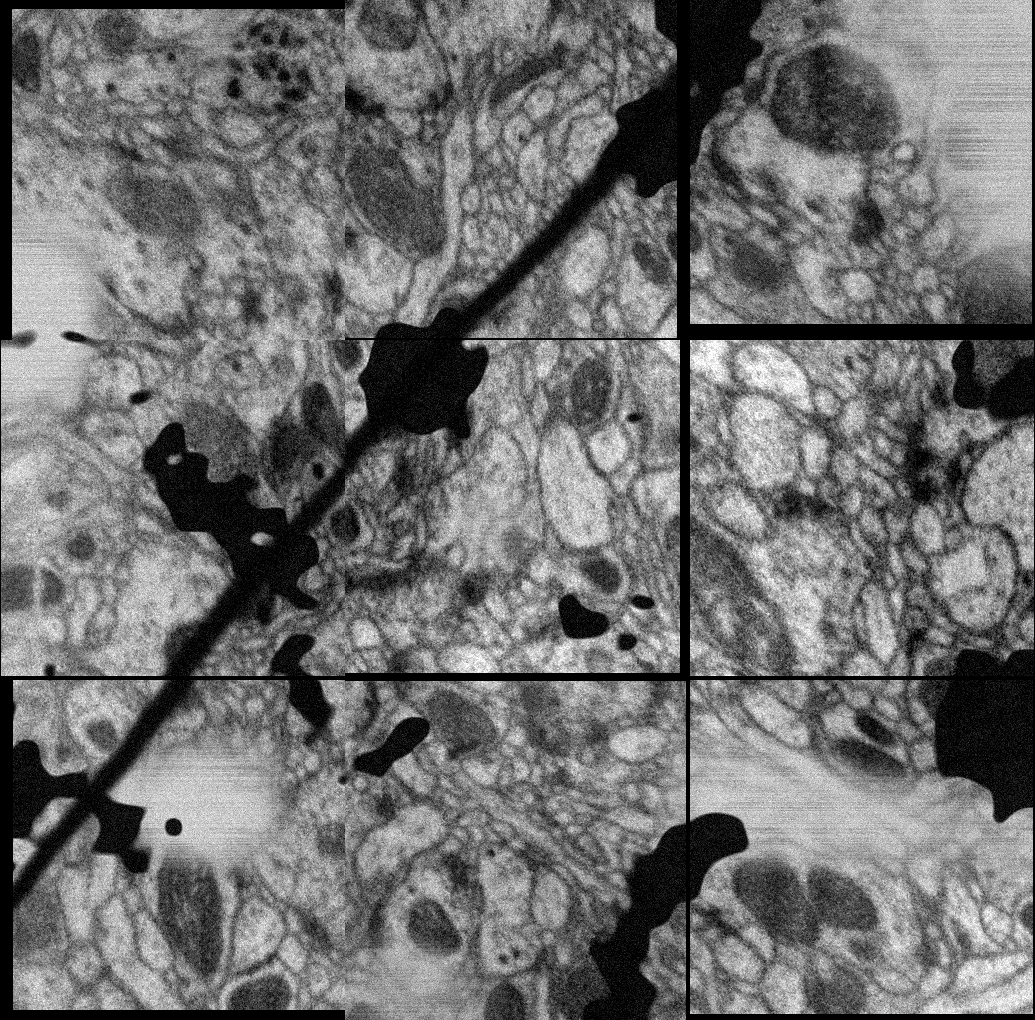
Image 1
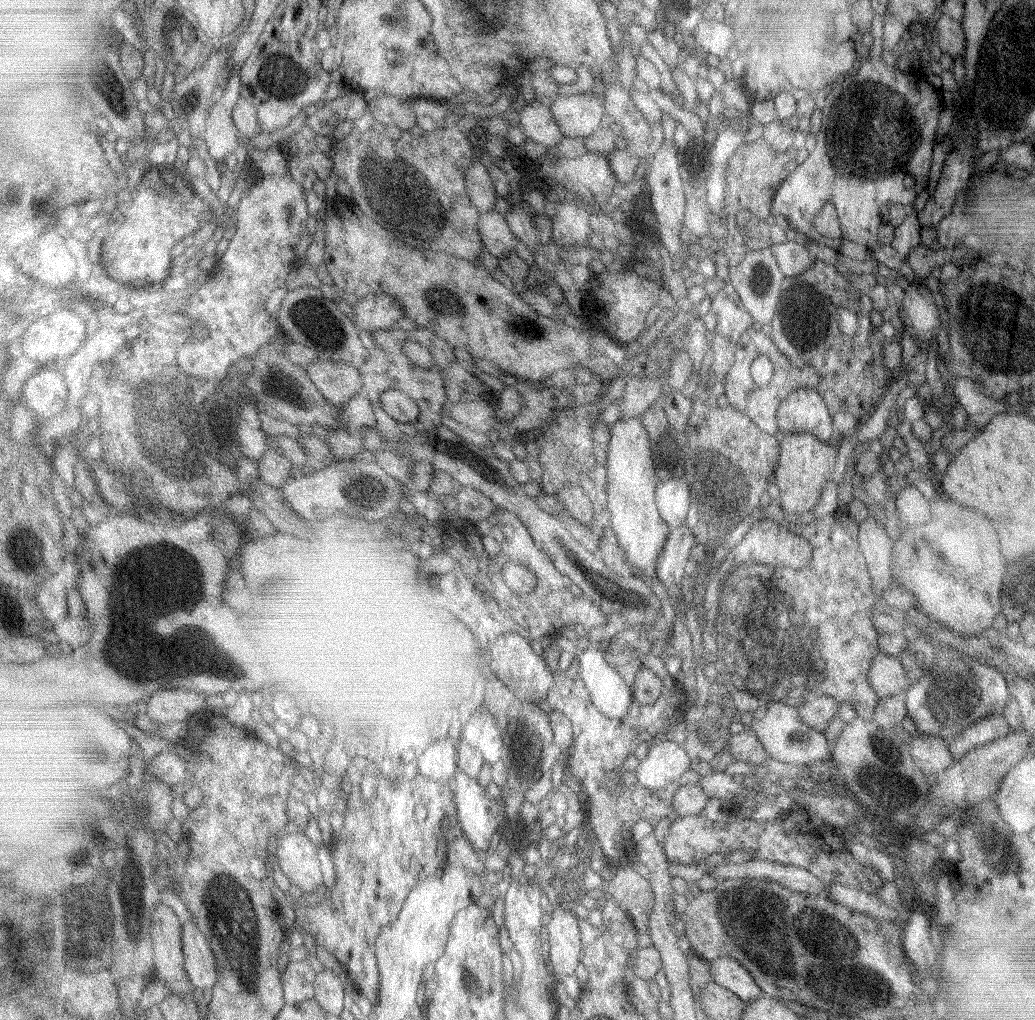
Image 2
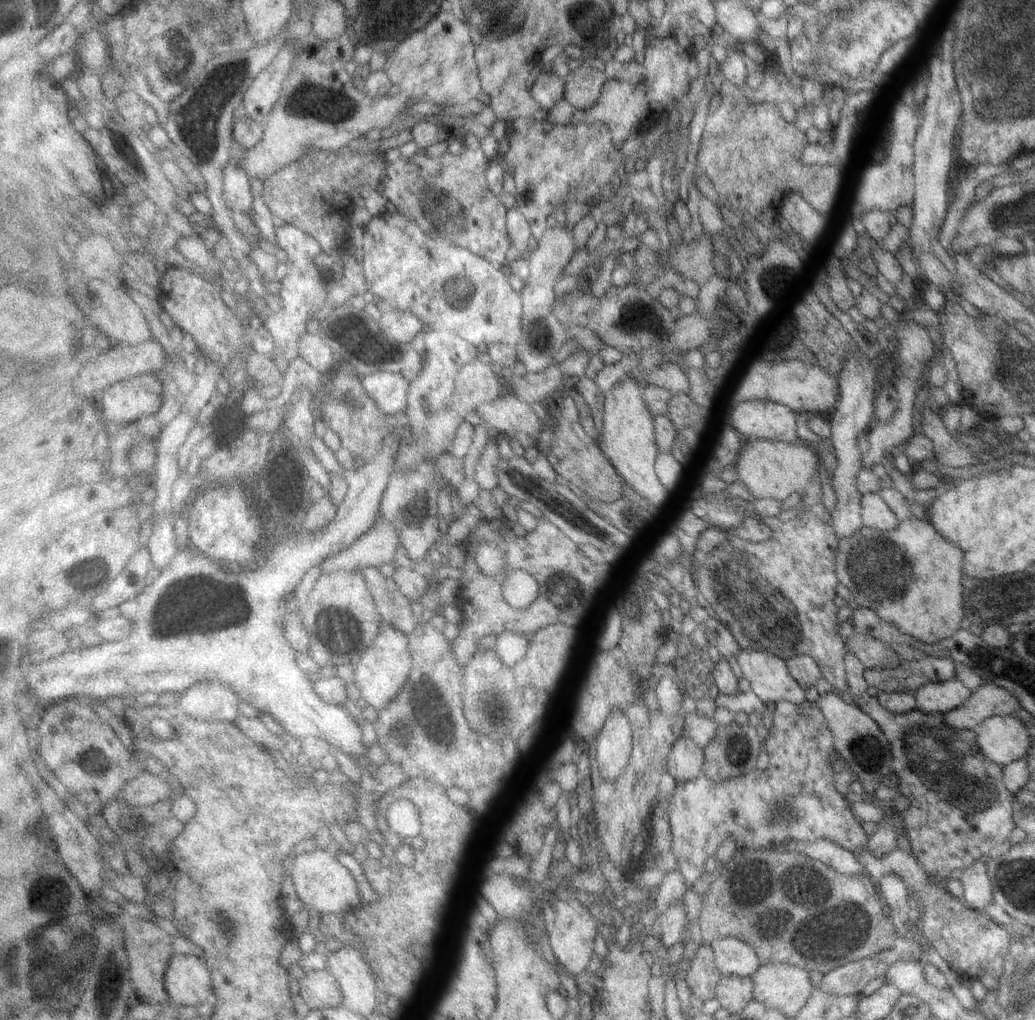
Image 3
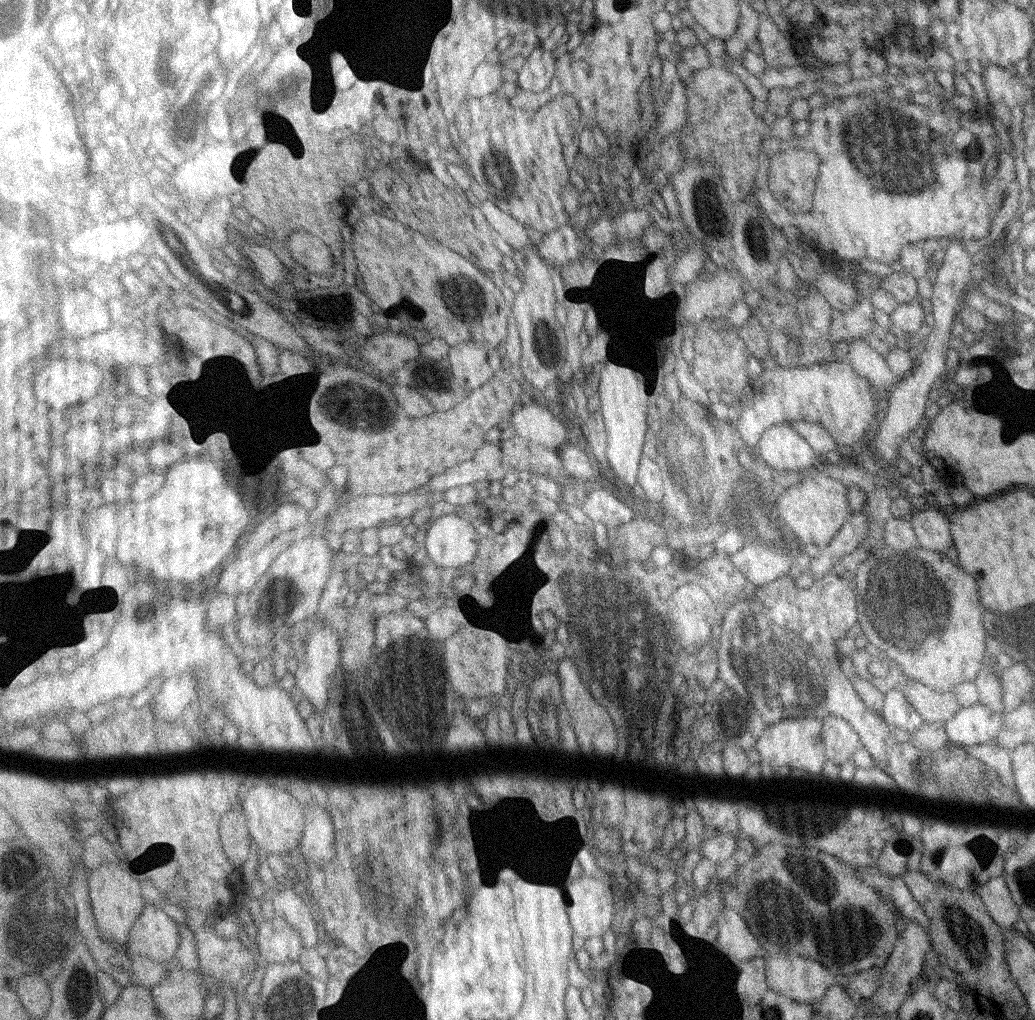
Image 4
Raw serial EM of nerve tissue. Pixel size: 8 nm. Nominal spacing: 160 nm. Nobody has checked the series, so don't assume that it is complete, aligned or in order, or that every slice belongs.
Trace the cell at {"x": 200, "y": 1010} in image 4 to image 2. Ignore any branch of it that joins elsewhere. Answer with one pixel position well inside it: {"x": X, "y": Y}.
{"x": 185, "y": 1018}

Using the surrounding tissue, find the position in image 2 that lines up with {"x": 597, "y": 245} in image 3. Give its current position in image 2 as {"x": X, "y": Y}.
{"x": 614, "y": 261}

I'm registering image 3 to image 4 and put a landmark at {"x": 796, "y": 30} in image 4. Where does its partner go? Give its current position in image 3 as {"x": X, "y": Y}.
{"x": 828, "y": 40}

